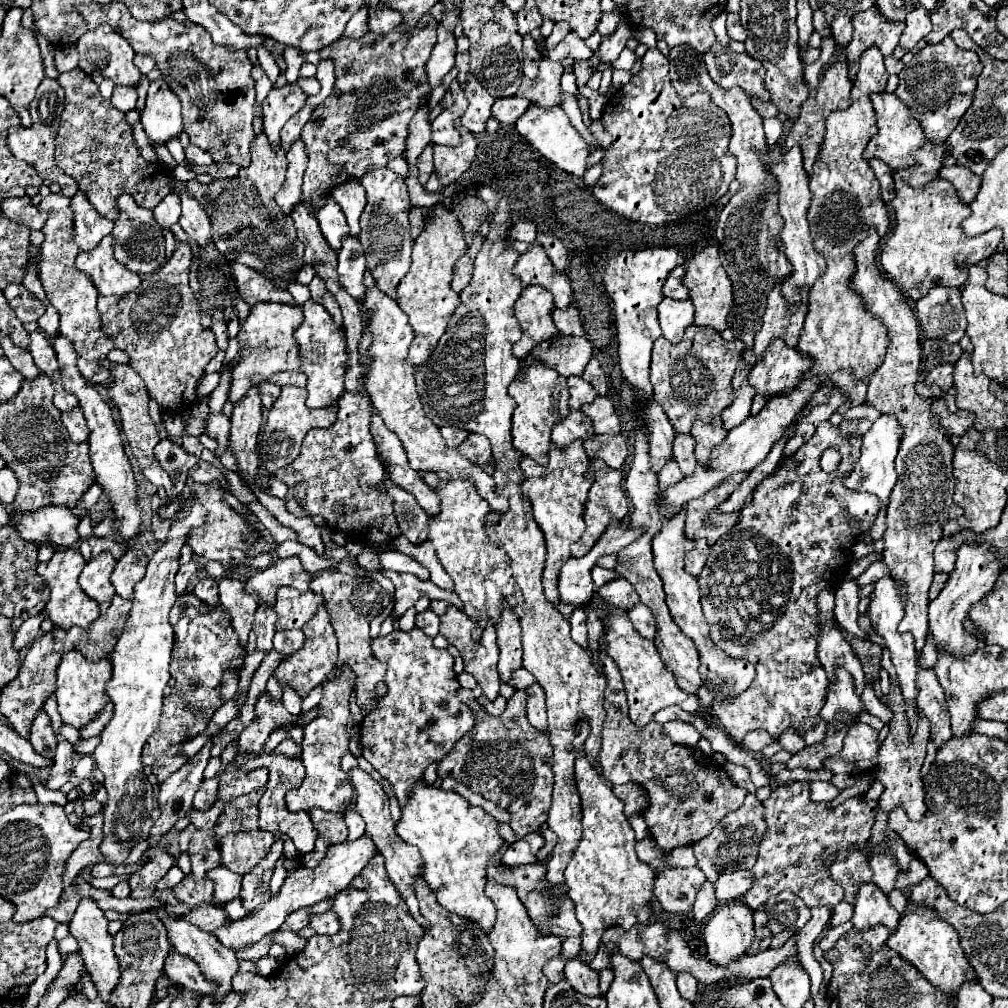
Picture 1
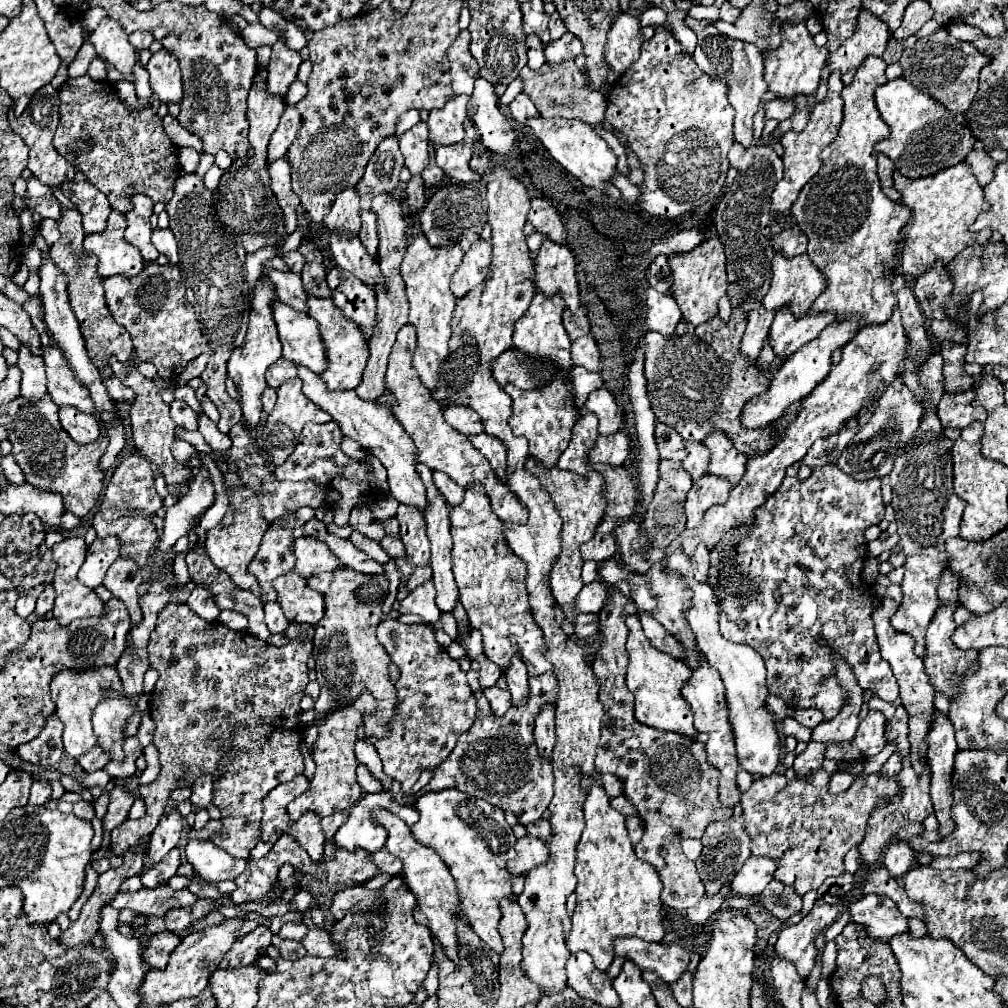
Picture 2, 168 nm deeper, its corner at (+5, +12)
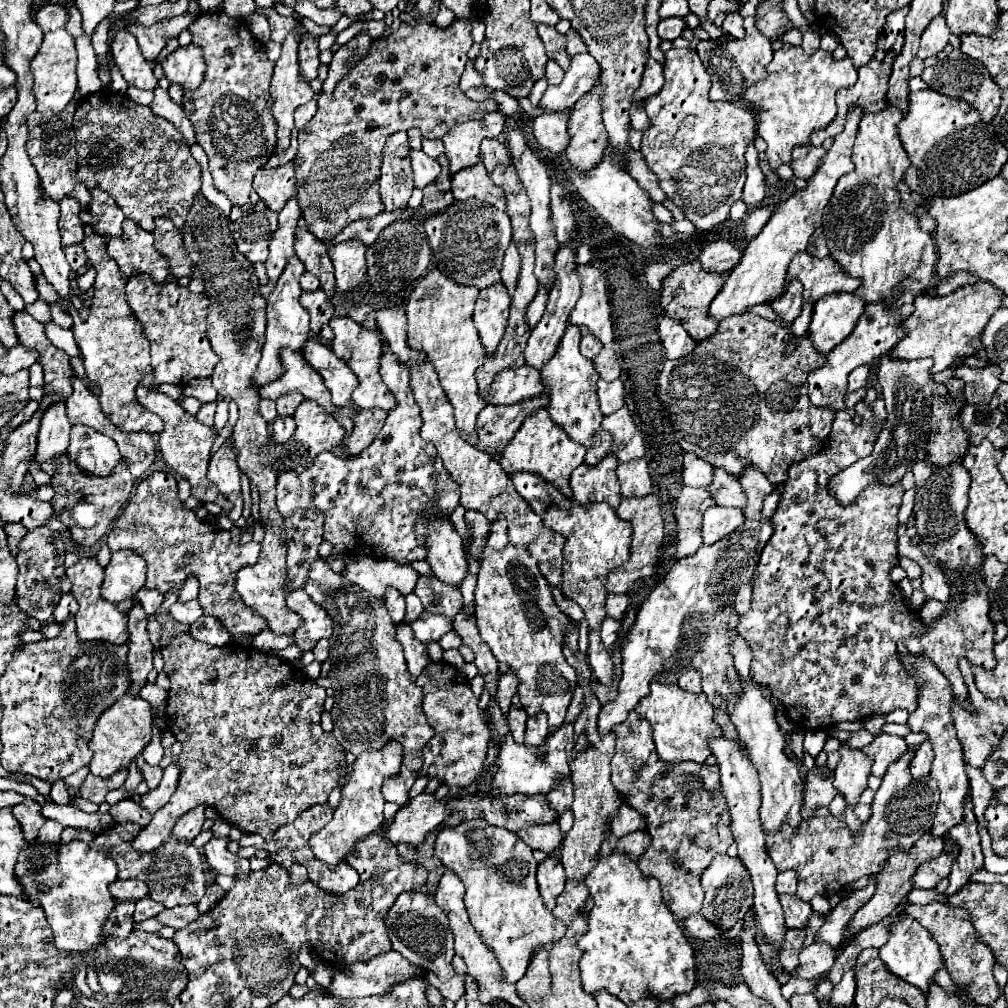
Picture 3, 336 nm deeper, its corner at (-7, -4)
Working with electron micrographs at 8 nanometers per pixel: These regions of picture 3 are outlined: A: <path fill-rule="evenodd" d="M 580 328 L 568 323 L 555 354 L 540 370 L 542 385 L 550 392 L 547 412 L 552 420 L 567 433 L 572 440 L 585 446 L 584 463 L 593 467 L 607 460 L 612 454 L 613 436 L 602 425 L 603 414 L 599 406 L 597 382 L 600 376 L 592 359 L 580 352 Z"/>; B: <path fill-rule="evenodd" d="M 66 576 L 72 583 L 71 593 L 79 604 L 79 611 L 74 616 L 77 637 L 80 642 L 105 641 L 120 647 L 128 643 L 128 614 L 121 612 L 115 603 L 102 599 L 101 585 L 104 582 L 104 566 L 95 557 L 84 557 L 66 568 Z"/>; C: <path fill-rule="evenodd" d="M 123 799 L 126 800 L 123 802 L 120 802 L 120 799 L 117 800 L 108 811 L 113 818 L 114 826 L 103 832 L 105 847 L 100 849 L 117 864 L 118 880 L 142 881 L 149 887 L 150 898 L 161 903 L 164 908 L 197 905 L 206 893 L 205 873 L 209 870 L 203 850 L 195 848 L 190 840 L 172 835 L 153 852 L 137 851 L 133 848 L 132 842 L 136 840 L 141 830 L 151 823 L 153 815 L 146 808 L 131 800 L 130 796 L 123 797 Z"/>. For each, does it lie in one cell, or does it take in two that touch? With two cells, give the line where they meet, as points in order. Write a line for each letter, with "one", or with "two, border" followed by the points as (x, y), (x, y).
A: one
B: one
C: two, border (114, 823), (132, 821), (144, 826)

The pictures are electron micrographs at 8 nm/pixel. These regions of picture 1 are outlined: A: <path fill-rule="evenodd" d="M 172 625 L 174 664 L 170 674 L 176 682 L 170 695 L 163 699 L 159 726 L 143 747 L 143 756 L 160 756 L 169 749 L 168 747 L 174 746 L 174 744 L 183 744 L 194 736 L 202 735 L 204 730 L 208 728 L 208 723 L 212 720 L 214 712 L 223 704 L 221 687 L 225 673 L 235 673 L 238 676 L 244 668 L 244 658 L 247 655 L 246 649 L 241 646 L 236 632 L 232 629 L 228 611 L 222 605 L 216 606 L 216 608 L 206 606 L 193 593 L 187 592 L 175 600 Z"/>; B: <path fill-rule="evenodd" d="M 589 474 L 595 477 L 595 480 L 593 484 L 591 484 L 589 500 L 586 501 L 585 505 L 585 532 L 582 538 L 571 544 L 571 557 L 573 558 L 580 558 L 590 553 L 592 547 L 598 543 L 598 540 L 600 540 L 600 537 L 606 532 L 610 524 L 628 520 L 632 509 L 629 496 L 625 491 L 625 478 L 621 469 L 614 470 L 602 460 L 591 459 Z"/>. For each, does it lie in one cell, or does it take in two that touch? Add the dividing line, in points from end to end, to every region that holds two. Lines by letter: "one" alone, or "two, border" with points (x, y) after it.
A: one
B: one

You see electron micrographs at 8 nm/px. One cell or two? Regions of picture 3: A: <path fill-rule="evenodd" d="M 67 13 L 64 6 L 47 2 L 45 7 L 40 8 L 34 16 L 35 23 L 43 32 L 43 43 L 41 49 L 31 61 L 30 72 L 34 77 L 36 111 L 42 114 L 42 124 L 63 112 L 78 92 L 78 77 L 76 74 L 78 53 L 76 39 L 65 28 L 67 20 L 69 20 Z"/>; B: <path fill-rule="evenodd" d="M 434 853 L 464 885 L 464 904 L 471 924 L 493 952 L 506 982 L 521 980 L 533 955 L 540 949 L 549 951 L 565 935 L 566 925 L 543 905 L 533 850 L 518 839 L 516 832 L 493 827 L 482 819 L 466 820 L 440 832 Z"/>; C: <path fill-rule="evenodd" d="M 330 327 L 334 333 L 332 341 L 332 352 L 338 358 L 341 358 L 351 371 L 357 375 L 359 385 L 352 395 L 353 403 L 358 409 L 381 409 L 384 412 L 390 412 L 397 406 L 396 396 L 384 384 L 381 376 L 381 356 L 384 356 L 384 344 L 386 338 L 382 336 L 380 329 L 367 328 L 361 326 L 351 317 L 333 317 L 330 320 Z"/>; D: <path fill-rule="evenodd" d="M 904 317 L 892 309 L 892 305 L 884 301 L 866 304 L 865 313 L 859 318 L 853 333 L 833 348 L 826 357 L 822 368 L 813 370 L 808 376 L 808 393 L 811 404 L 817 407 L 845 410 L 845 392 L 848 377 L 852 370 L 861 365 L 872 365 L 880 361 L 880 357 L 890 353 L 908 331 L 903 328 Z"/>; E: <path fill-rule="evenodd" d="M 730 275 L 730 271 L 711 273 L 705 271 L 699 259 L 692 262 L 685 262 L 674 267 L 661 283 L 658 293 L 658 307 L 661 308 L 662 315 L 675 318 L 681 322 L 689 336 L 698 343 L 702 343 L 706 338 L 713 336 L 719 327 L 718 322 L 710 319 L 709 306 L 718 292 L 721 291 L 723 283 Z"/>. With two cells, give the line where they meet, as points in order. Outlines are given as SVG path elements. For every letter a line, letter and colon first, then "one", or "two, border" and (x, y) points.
A: one
B: one
C: one
D: one
E: one

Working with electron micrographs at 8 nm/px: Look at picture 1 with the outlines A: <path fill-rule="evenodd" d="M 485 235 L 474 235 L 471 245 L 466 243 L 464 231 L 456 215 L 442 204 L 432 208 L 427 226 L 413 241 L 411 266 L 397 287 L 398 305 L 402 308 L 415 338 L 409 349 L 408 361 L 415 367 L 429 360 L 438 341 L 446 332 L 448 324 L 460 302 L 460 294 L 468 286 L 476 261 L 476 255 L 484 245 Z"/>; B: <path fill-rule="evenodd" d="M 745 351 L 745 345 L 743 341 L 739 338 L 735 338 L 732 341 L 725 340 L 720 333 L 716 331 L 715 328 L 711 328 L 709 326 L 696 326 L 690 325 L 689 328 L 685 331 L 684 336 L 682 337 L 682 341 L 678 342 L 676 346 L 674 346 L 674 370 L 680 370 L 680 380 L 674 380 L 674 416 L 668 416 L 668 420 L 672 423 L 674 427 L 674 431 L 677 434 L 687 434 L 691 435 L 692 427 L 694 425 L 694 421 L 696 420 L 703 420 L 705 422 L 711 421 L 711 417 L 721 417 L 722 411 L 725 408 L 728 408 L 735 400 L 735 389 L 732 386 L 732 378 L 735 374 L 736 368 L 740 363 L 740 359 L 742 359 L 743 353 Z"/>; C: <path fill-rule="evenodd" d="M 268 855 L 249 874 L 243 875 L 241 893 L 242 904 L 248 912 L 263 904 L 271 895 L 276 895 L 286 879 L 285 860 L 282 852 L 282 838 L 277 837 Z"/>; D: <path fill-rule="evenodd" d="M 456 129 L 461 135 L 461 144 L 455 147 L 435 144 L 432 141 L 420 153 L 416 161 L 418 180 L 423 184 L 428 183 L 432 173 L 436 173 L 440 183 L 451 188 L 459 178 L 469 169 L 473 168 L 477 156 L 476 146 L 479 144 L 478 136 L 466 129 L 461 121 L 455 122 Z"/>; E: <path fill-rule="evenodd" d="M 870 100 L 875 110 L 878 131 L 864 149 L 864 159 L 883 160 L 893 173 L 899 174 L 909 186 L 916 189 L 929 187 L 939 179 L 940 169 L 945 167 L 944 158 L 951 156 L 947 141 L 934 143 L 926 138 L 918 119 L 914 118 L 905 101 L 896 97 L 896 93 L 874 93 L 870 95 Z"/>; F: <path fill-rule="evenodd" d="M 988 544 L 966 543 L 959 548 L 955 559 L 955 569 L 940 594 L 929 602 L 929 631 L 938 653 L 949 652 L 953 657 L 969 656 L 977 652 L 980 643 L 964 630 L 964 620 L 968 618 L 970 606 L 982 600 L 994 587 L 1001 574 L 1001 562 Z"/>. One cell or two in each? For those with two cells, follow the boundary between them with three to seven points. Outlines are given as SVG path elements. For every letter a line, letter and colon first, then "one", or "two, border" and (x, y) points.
A: two, border (469, 245), (459, 257), (452, 270), (450, 287), (459, 294)
B: one
C: two, border (282, 852), (275, 862), (268, 884), (271, 894)
D: two, border (433, 145), (432, 163), (435, 172)
E: one
F: one

